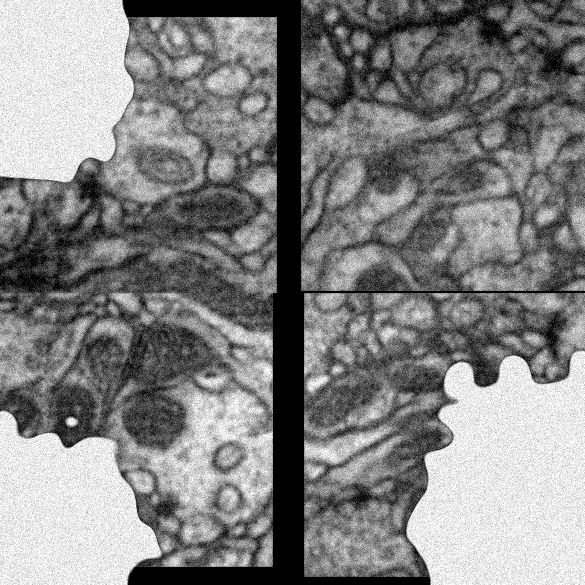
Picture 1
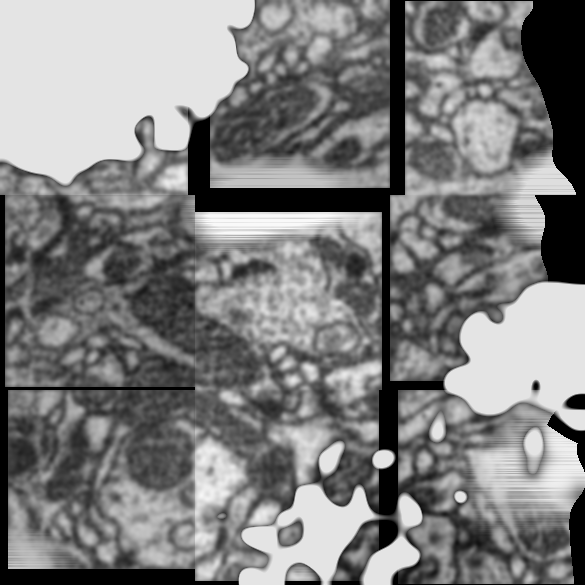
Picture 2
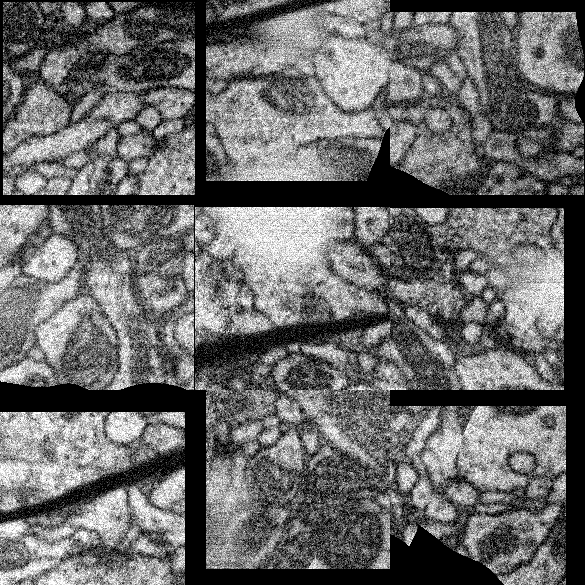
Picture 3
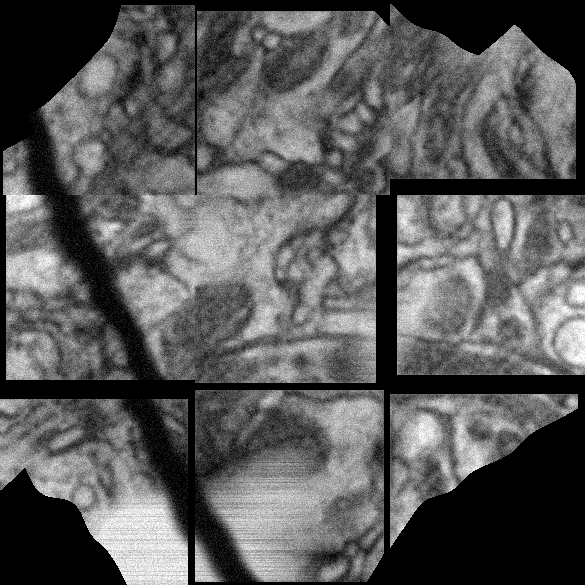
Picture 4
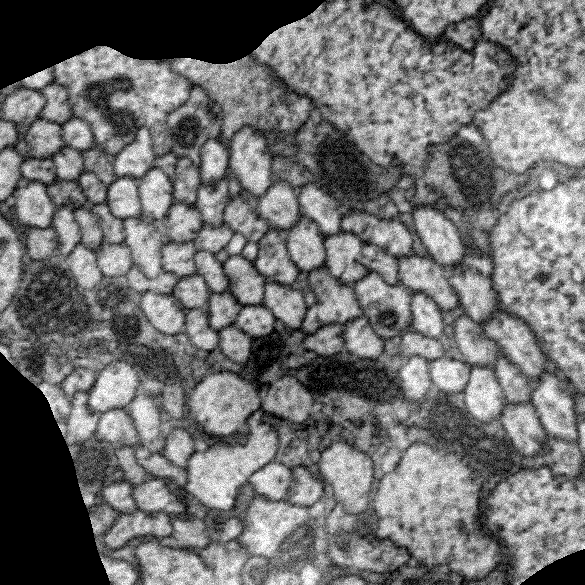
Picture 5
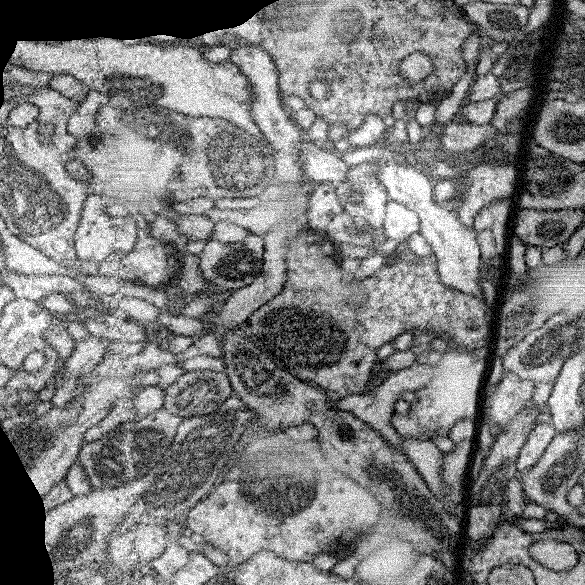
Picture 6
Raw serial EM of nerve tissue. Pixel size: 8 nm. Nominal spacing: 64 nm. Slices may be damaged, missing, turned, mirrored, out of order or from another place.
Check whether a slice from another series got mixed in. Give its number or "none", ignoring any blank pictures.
5

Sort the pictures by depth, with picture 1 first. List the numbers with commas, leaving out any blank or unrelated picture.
1, 2, 3, 4, 6

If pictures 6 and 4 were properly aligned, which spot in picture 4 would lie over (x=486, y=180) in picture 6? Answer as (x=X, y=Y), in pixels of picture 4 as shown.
(x=229, y=117)

